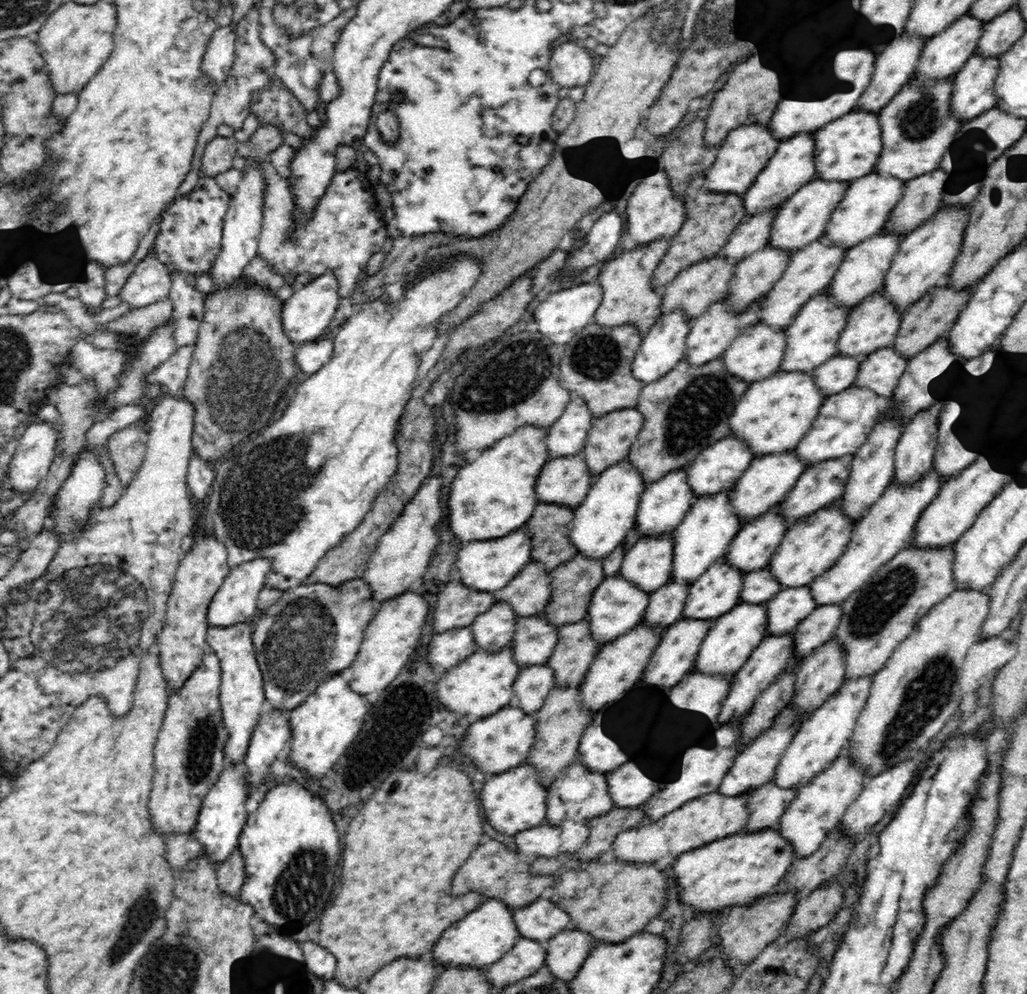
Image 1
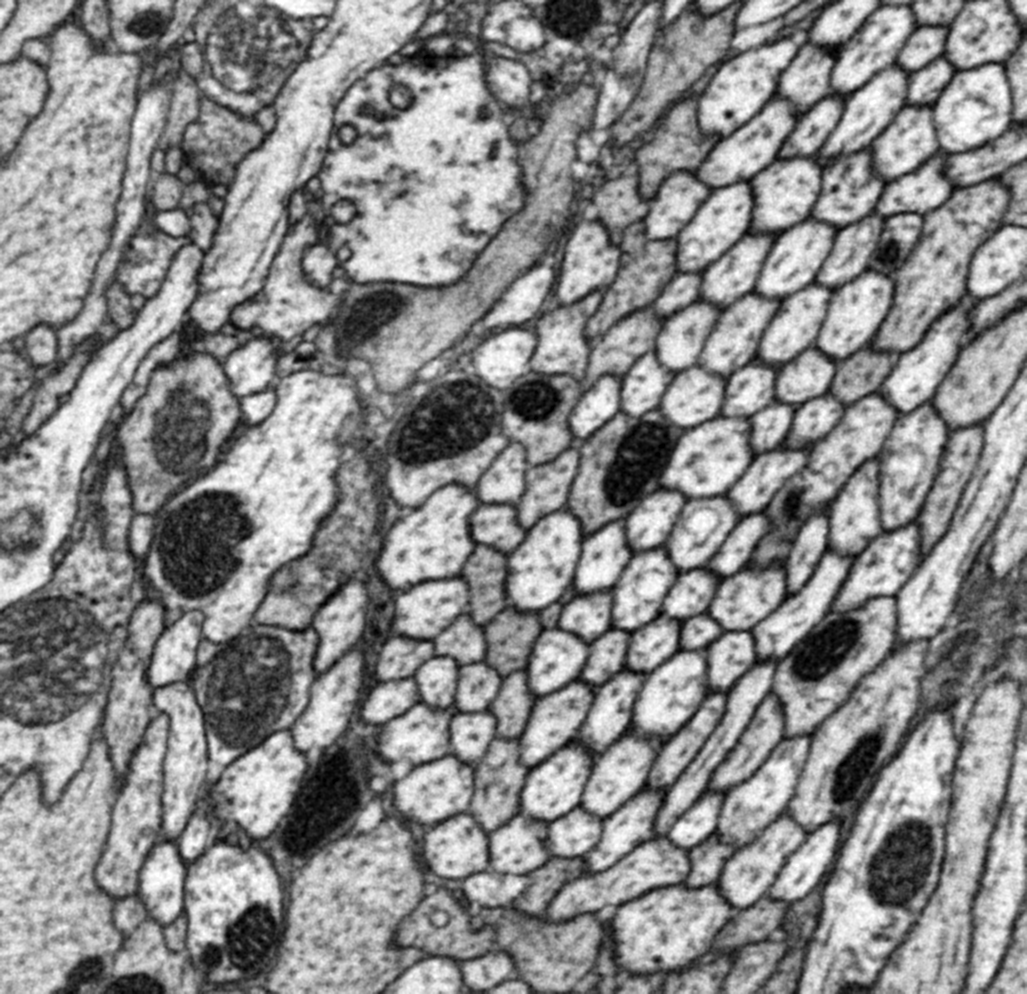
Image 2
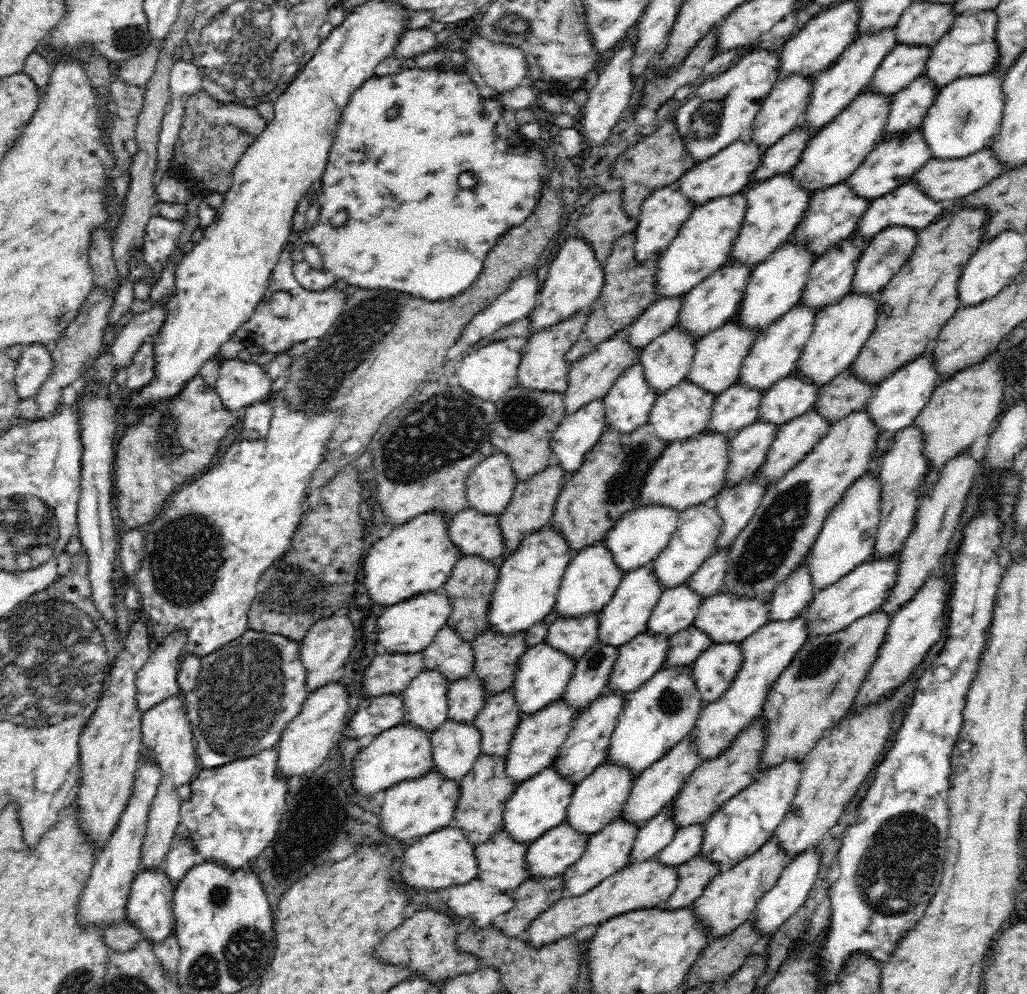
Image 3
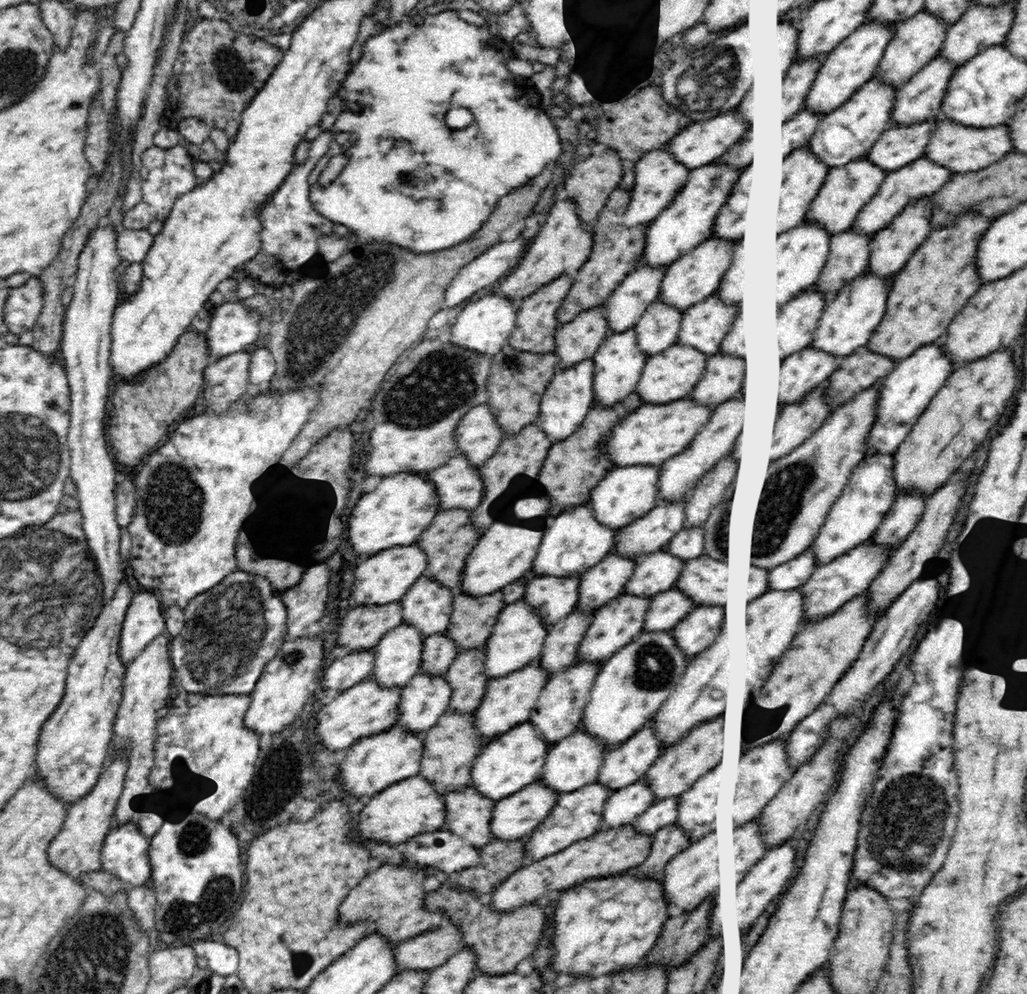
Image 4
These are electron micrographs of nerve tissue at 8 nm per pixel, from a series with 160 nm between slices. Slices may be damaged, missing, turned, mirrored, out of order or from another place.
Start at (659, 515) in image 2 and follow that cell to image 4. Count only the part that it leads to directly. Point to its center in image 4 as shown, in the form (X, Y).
(626, 494)

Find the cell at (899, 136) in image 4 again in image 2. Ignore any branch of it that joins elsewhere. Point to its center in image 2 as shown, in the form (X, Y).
(910, 141)

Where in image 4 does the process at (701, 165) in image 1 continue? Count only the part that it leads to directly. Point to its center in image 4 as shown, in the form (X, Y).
(589, 184)

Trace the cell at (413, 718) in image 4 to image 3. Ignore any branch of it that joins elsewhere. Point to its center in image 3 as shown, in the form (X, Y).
(457, 746)

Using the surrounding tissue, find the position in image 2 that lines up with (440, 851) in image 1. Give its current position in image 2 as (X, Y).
(397, 887)

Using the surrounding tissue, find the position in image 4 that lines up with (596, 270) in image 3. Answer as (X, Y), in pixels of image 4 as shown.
(601, 214)

